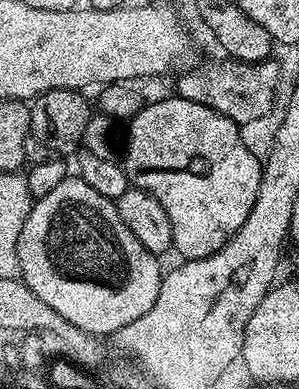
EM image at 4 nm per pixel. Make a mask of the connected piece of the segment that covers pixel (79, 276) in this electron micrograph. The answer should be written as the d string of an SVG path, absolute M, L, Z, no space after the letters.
M79 176L64 178L62 184L58 184L58 188L54 188L48 195L33 201L32 211L26 216L26 224L22 224L22 236L18 236L16 251L20 265L20 278L32 289L34 296L38 296L38 300L50 304L50 308L54 308L54 312L58 312L58 316L62 316L79 330L86 331L87 334L114 334L116 331L126 328L126 324L130 324L130 320L138 320L138 316L146 316L146 312L150 312L150 308L154 308L154 300L158 300L158 288L162 277L161 259L146 248L142 248L142 244L138 244L137 238L134 237L134 232L130 232L130 228L126 228L126 224L122 224L122 216L118 216L115 201L101 196L99 192L94 192L94 188L90 188L90 184L83 182Z

